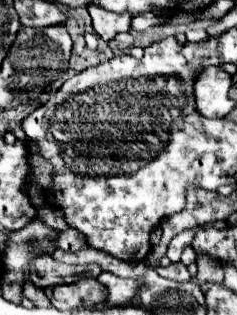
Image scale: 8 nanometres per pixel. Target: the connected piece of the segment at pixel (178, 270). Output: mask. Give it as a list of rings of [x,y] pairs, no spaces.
[[[181,262],[169,264],[167,268],[157,268],[157,274],[161,274],[163,278],[169,278],[169,280],[177,280],[177,282],[185,282],[185,280],[191,278],[187,268]]]

